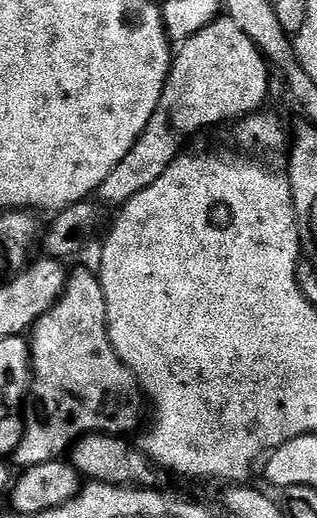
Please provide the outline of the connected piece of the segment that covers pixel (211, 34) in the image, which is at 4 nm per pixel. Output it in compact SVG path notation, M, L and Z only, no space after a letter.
M220 17L205 25L201 33L189 37L178 44L171 61L171 72L161 101L149 117L149 125L141 133L139 140L129 149L129 153L105 177L99 186L97 199L100 204L122 209L137 193L145 193L157 177L173 165L173 161L184 154L187 142L194 135L202 133L206 127L247 118L264 110L267 90L271 87L269 64L263 58L259 47L241 33L238 25L226 17Z

